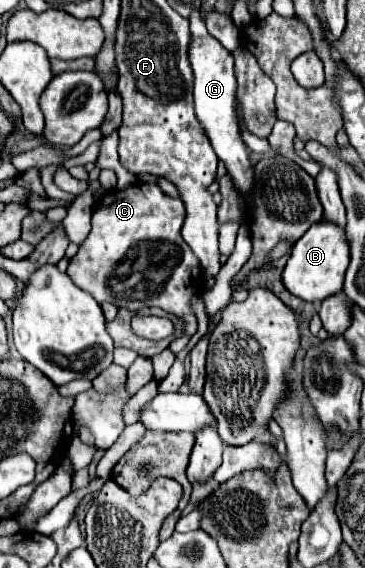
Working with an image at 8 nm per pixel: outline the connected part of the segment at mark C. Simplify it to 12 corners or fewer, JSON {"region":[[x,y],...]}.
{"region":[[156,183],[108,191],[68,265],[98,303],[198,329],[186,209]]}

